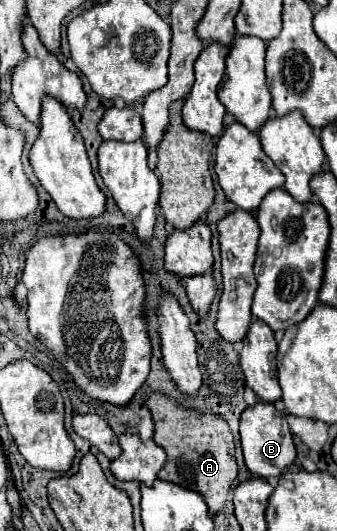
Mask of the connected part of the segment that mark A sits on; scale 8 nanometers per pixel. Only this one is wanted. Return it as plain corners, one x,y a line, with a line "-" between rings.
153,392
147,398
147,408
155,422
153,440
167,452
167,462
159,472
159,478
203,494
209,512
215,514
225,504
231,482
237,478
235,446
229,424
215,412
199,412
179,406
163,392

